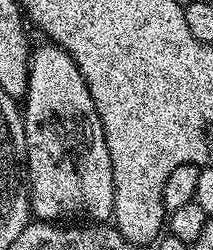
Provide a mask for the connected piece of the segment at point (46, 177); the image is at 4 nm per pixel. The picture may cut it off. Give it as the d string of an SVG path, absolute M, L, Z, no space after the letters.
M42 43L43 45L36 44L31 51L31 66L29 67L29 83L27 84L27 95L22 98L21 101L21 112L23 115L23 126L25 127L25 139L27 140L27 171L29 174L29 196L31 199L31 212L34 214L38 220L41 221L50 221L52 223L58 222L59 217L83 217L79 219L86 219L91 223L107 223L112 220L115 208L113 207L113 167L111 166L111 156L109 155L109 147L105 143L105 135L103 134L103 128L101 127L101 119L97 115L97 107L93 103L93 95L89 95L89 87L85 83L85 79L81 75L81 71L77 67L77 63L73 63L71 56L66 53L65 50L59 48L57 45L50 43Z

